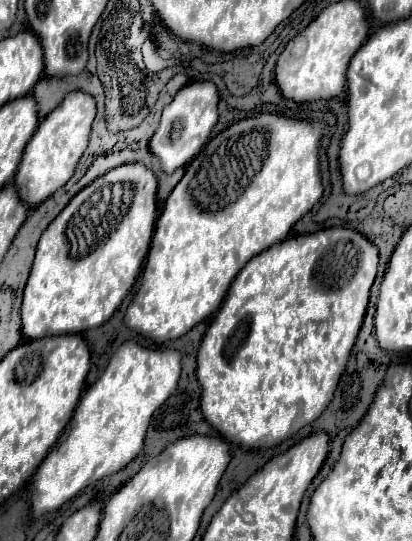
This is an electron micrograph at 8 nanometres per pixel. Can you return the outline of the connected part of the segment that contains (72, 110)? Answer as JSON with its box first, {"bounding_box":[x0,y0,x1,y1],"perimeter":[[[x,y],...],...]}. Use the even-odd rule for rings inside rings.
{"bounding_box":[16,91,96,205],"perimeter":[[[72,91],[64,97],[64,101],[38,125],[34,137],[24,149],[18,173],[16,173],[16,189],[20,197],[28,205],[38,205],[46,201],[56,189],[60,189],[76,169],[78,159],[82,157],[88,137],[90,125],[96,117],[96,101],[92,95],[84,91]]]}

